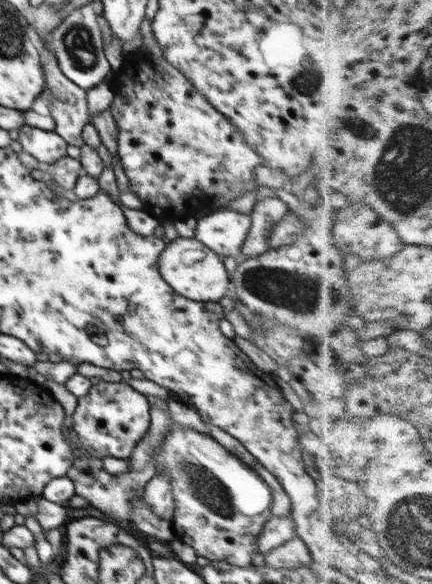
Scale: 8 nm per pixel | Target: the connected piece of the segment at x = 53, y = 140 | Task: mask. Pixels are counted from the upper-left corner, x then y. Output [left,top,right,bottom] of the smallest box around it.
[18,123,67,165]

